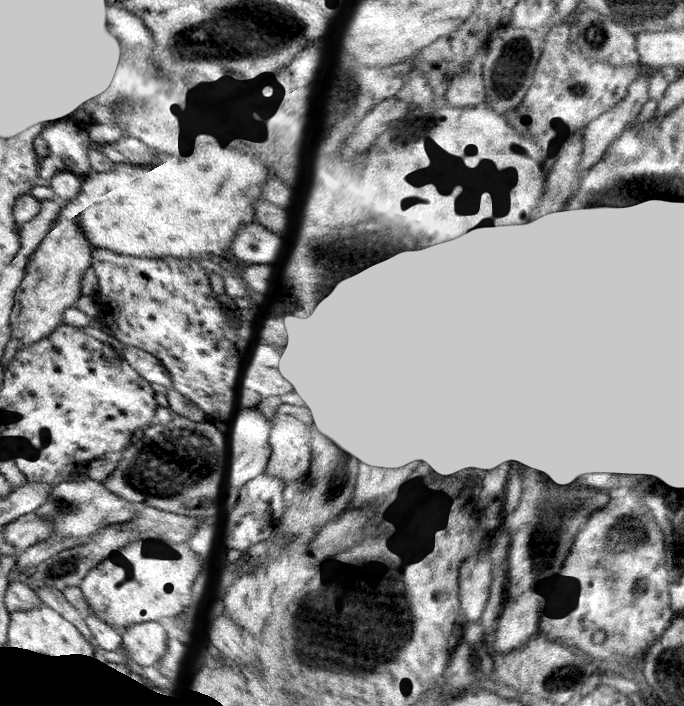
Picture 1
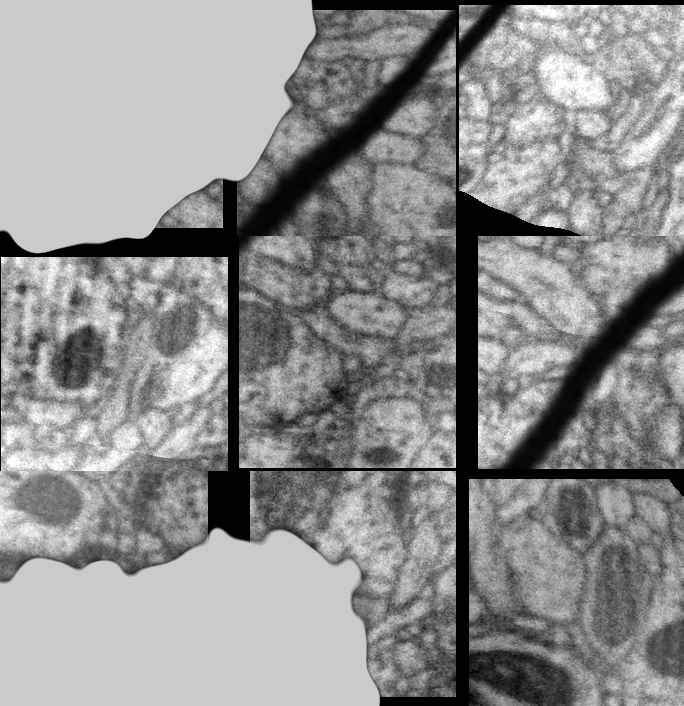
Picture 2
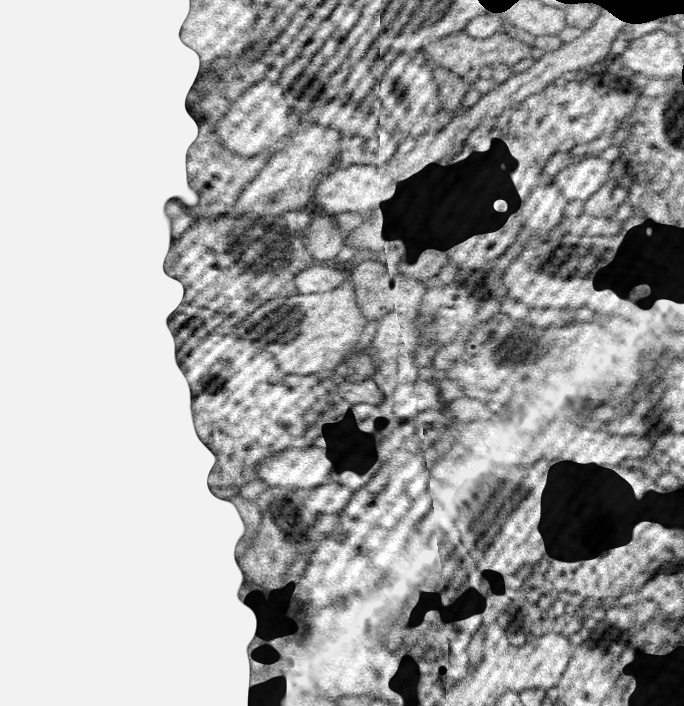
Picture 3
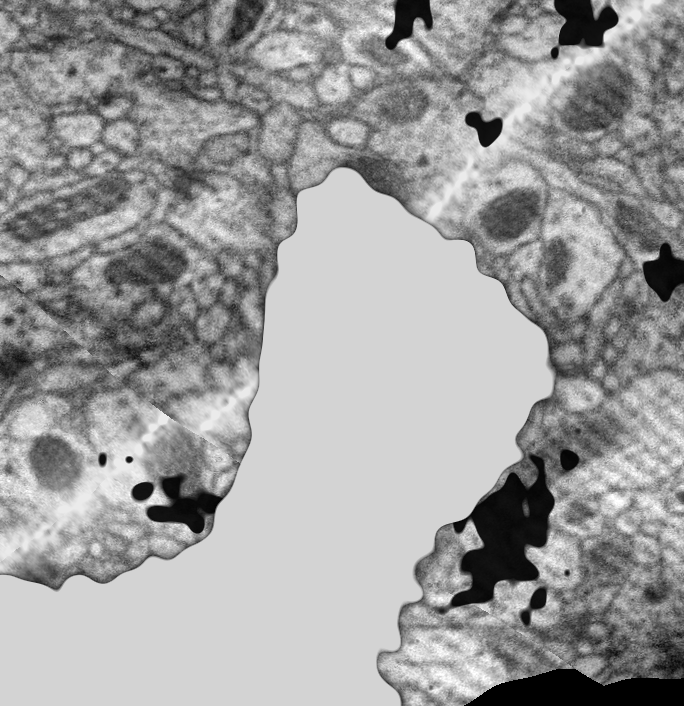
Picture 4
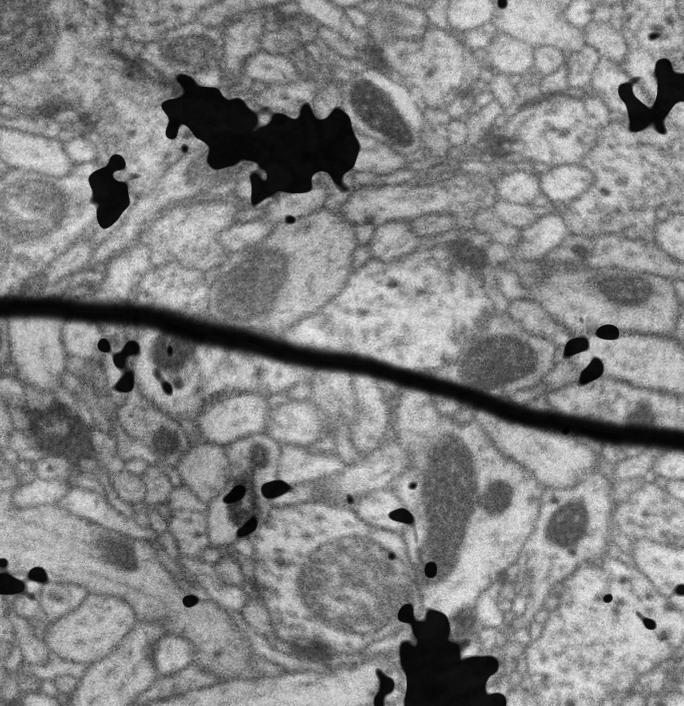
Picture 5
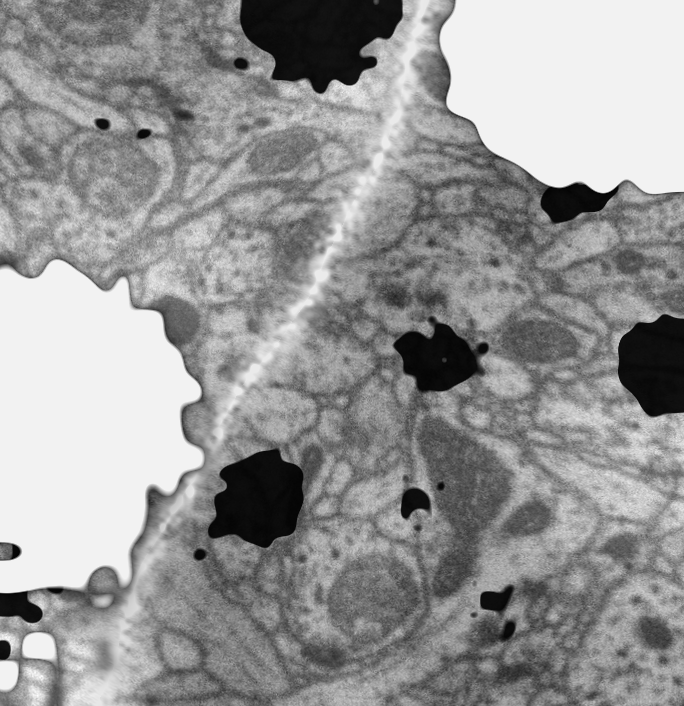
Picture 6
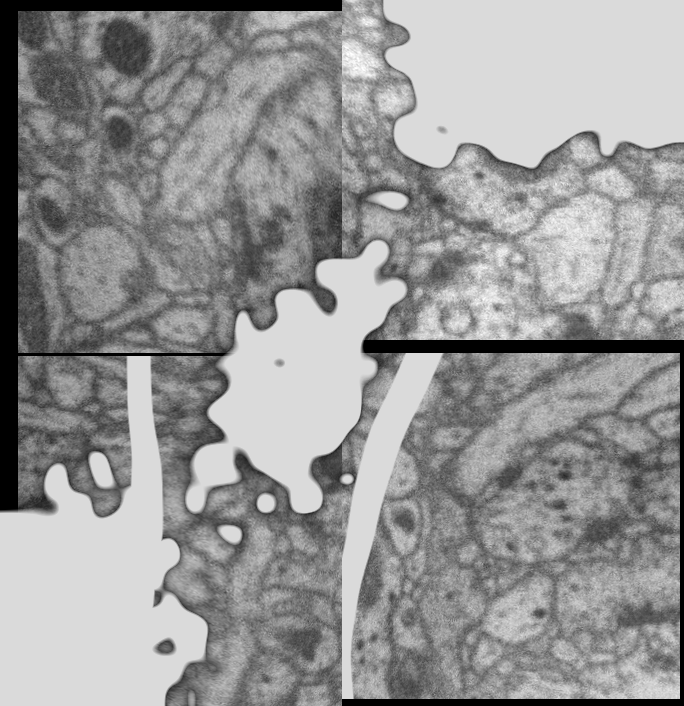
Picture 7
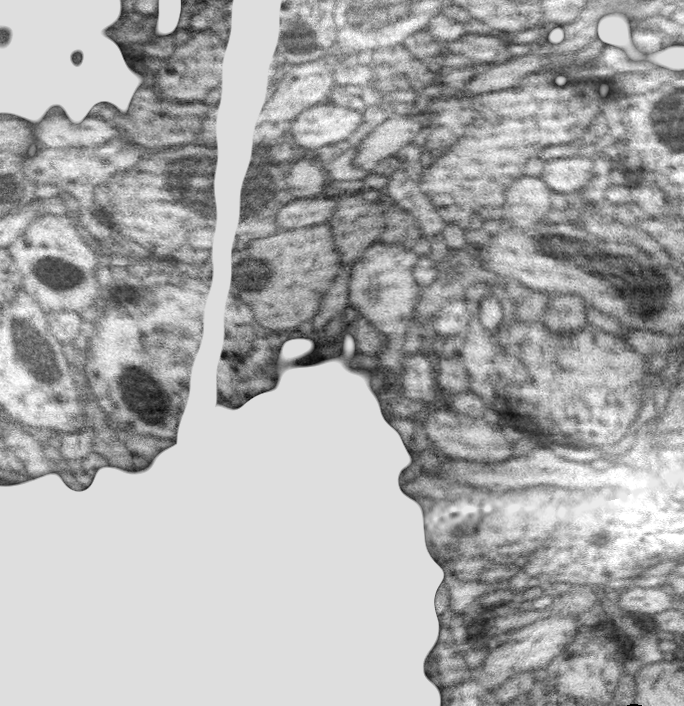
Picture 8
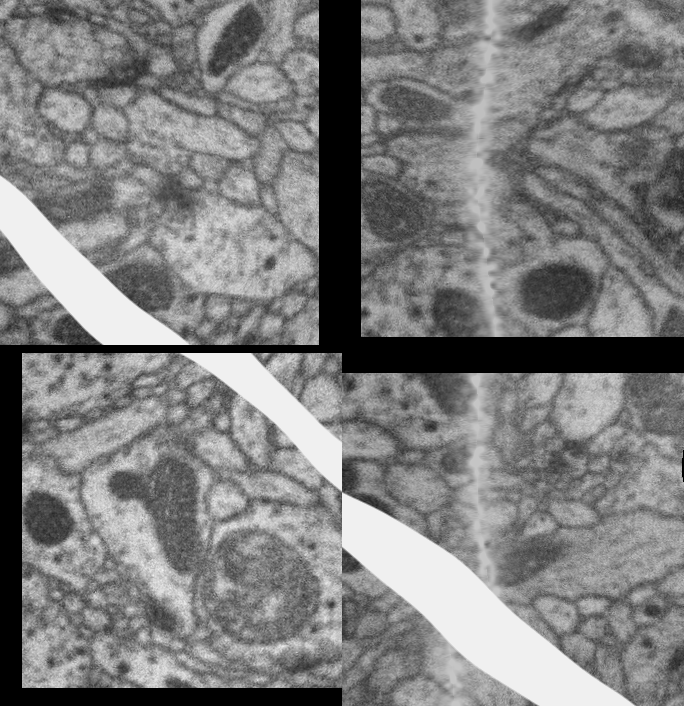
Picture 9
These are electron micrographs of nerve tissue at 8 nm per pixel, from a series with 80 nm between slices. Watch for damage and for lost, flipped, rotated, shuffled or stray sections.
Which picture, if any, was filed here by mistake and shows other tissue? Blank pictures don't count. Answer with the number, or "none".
1

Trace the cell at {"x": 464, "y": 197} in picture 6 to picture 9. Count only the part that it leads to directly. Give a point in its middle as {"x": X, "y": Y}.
{"x": 241, "y": 187}

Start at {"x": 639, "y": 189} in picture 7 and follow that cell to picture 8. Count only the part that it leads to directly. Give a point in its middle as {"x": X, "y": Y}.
{"x": 298, "y": 213}

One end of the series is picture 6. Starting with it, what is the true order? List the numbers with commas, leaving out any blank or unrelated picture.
6, 5, 9, 4, 3, 8, 2, 7

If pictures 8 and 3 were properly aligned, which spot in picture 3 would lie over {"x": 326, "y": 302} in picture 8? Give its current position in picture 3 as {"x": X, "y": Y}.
{"x": 343, "y": 360}

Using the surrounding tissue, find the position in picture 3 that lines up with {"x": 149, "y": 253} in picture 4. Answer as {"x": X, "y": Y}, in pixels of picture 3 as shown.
{"x": 524, "y": 339}

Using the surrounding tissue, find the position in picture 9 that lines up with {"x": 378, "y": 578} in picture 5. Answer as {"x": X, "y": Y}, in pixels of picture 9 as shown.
{"x": 239, "y": 581}

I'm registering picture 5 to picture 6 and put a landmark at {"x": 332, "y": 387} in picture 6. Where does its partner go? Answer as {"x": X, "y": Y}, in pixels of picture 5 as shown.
{"x": 277, "y": 379}

